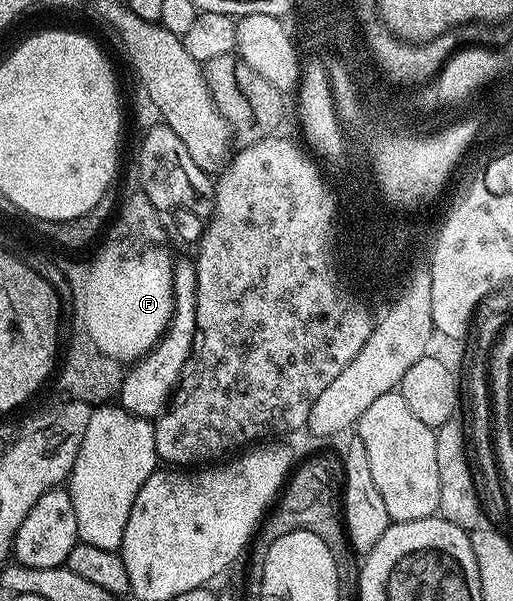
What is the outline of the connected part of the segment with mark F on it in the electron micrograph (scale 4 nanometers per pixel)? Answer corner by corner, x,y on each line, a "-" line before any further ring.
135,190
118,207
110,225
110,232
99,252
91,260
73,262
65,270
67,284
77,284
69,292
71,302
79,302
81,316
93,332
97,344
113,356
132,356
139,360
164,335
173,318
173,265
174,259
165,246
165,230
160,211
145,192

